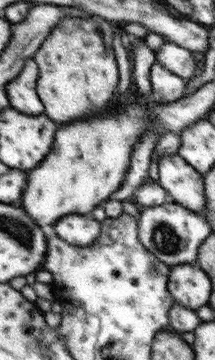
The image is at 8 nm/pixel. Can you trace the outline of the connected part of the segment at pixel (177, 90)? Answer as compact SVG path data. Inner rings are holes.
M159 61L152 70L153 97L155 102L174 103L188 95L189 81L164 67Z

